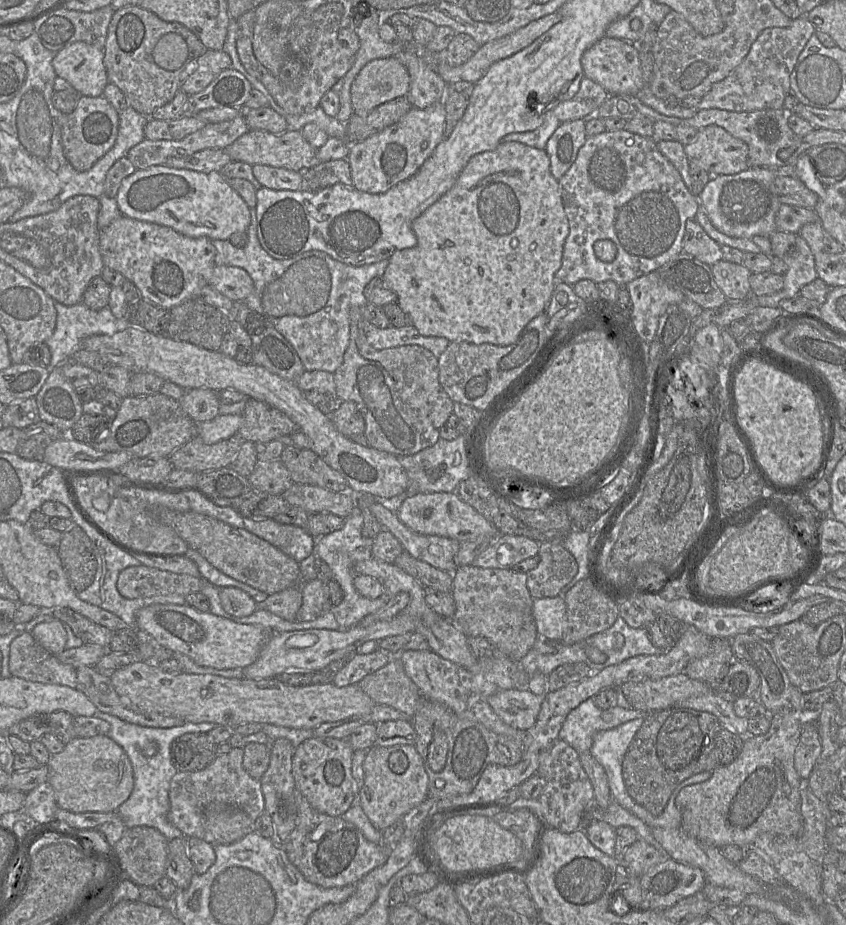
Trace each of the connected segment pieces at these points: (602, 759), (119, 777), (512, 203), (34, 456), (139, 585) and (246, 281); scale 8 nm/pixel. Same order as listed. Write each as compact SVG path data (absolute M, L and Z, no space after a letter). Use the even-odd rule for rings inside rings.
M638 718L627 723L624 723L616 728L603 730L597 732L593 737L593 744L591 747L591 754L599 762L607 776L608 785L611 790L613 800L616 801L622 808L632 813L634 803L638 805L633 799L630 789L625 780L624 758L626 751L630 749L630 743L640 730L645 718Z
M106 735L74 738L64 746L60 753L50 755L46 766L48 768L47 782L52 786L58 807L73 813L113 812L129 798L134 787L133 768L127 754Z
M512 141L502 142L493 150L474 155L454 186L412 222L412 230L417 238L416 246L395 251L389 258L382 279L385 286L396 293L398 305L411 317L413 326L422 336L445 337L450 342L508 346L513 344L525 326L548 306L558 282L557 271L561 266L564 244L569 235L569 222L559 183L550 171L550 158L546 151Z
M43 420L22 429L16 454L30 461L43 461L46 448L64 434L58 427Z
M141 564L123 569L116 587L123 597L135 599L157 595L186 596L200 592L205 582L201 576L177 574Z
M215 265L208 285L233 302L243 302L254 289L250 275L240 267Z

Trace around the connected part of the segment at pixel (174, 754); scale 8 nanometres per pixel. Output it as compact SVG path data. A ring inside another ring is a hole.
M185 733L170 745L171 762L178 772L203 770L217 757L216 746L207 733Z

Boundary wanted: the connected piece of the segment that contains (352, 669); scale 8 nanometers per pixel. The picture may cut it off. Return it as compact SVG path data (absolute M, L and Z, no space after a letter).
M377 649L368 654L353 654L349 662L338 671L333 684L338 687L355 685L368 674L384 667L392 656Z

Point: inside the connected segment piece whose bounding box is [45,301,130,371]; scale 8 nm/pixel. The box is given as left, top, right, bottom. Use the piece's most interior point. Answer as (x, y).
(74, 323)

